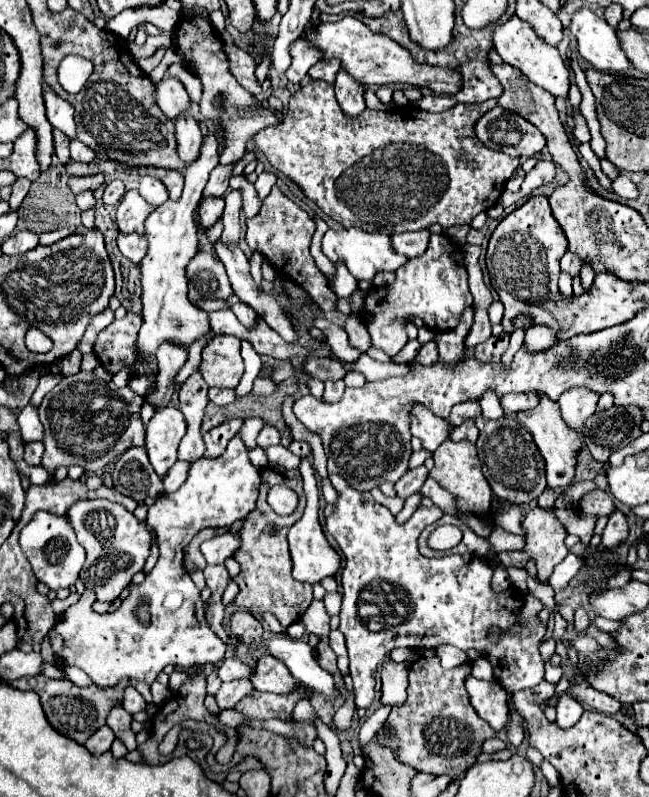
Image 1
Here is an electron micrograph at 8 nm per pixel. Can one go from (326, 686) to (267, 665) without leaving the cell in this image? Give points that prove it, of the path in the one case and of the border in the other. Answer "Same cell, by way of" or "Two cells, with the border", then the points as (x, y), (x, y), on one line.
Two cells, with the border (263, 652), (269, 653), (271, 656), (281, 660), (289, 669), (289, 672), (301, 684), (312, 688), (316, 693)

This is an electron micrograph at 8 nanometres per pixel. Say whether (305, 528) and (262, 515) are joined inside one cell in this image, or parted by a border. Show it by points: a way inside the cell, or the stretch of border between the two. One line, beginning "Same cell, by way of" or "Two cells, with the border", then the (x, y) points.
Two cells, with the border (306, 500), (306, 508), (300, 520), (296, 521), (291, 526), (291, 529), (288, 529), (287, 542), (289, 552)

